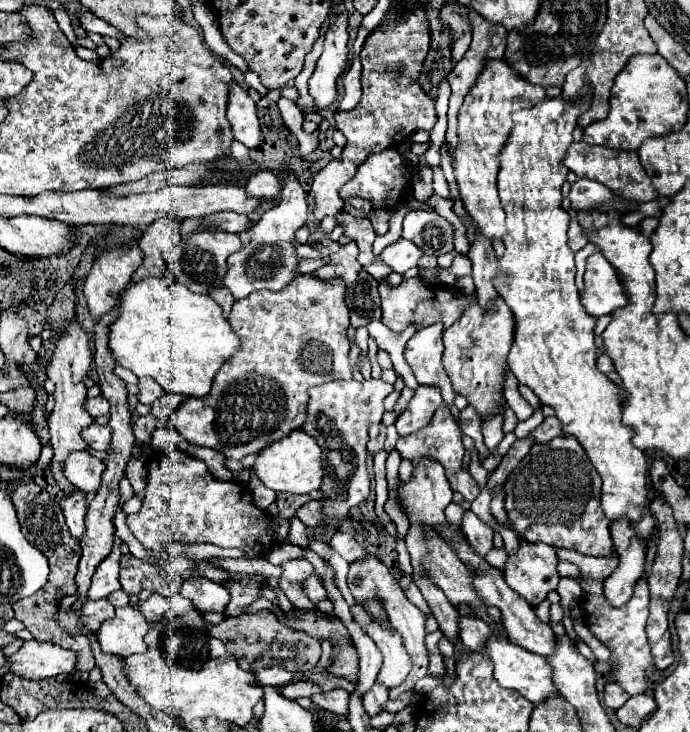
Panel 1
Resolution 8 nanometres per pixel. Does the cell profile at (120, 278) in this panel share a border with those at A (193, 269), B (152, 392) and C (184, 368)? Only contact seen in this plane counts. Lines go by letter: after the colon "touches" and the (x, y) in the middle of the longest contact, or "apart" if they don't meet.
A: apart
B: apart
C: touches (120, 293)

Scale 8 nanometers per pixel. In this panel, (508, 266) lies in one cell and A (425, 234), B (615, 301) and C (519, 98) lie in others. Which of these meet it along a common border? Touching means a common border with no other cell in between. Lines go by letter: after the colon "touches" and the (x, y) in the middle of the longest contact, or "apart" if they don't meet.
A: apart
B: touches (583, 308)
C: touches (508, 139)

